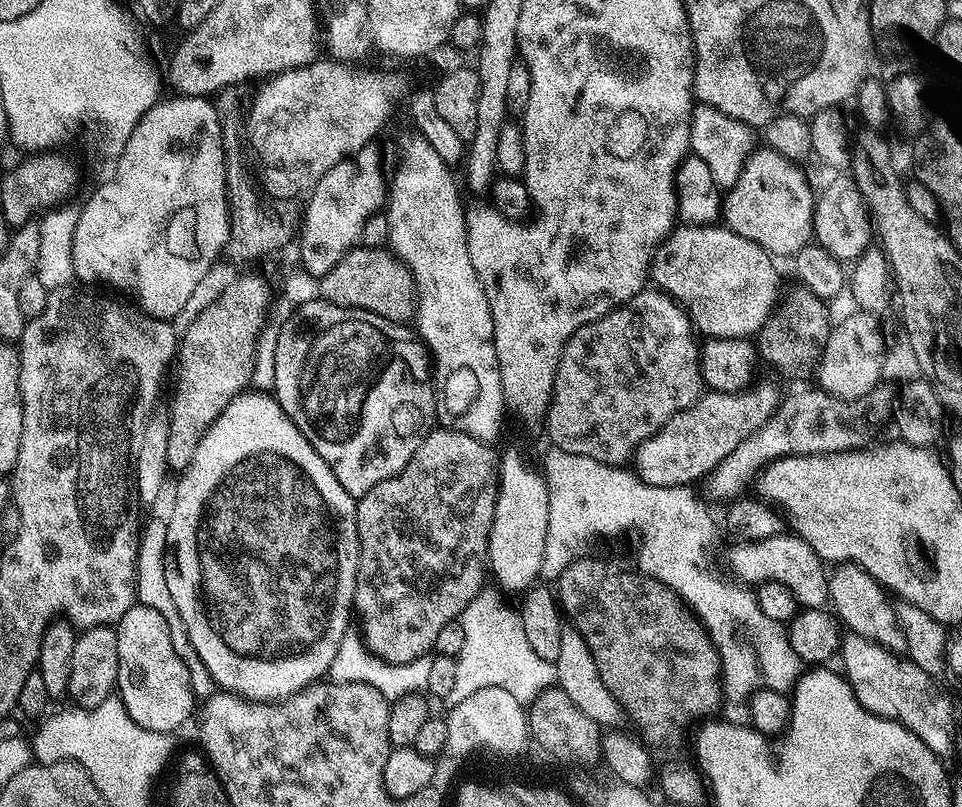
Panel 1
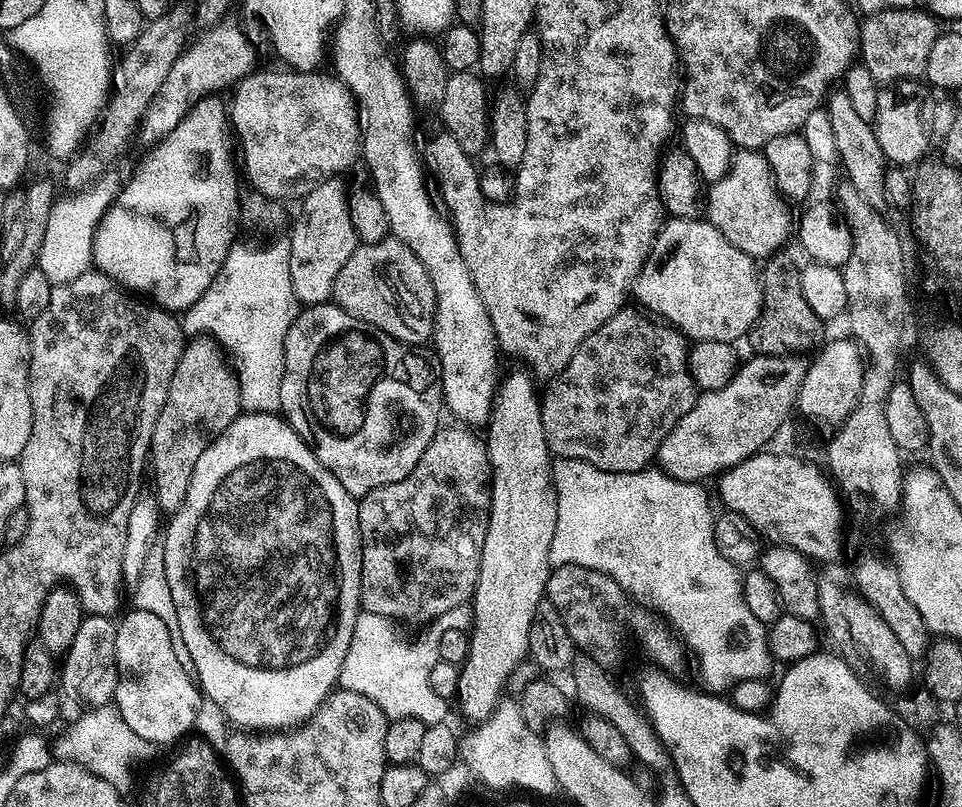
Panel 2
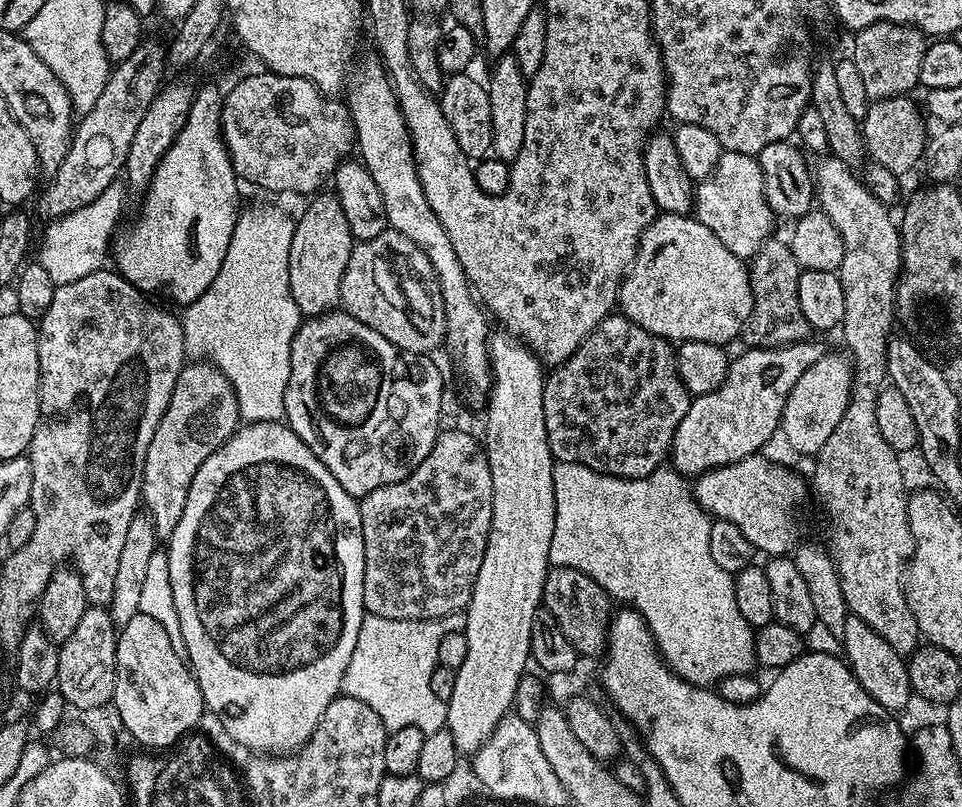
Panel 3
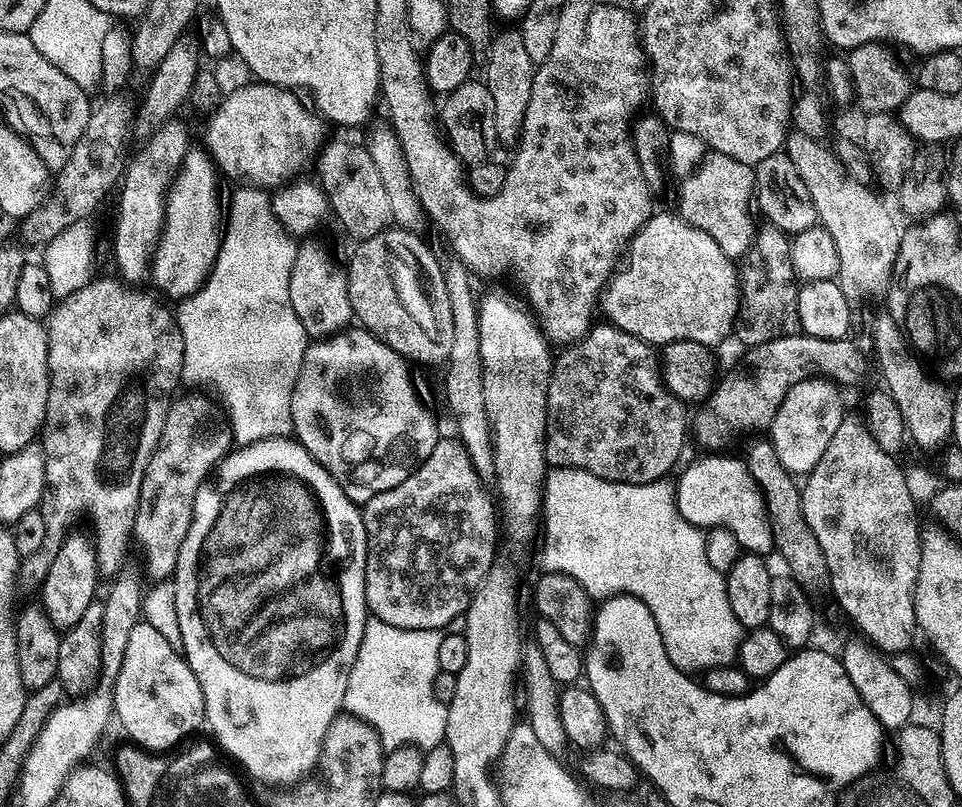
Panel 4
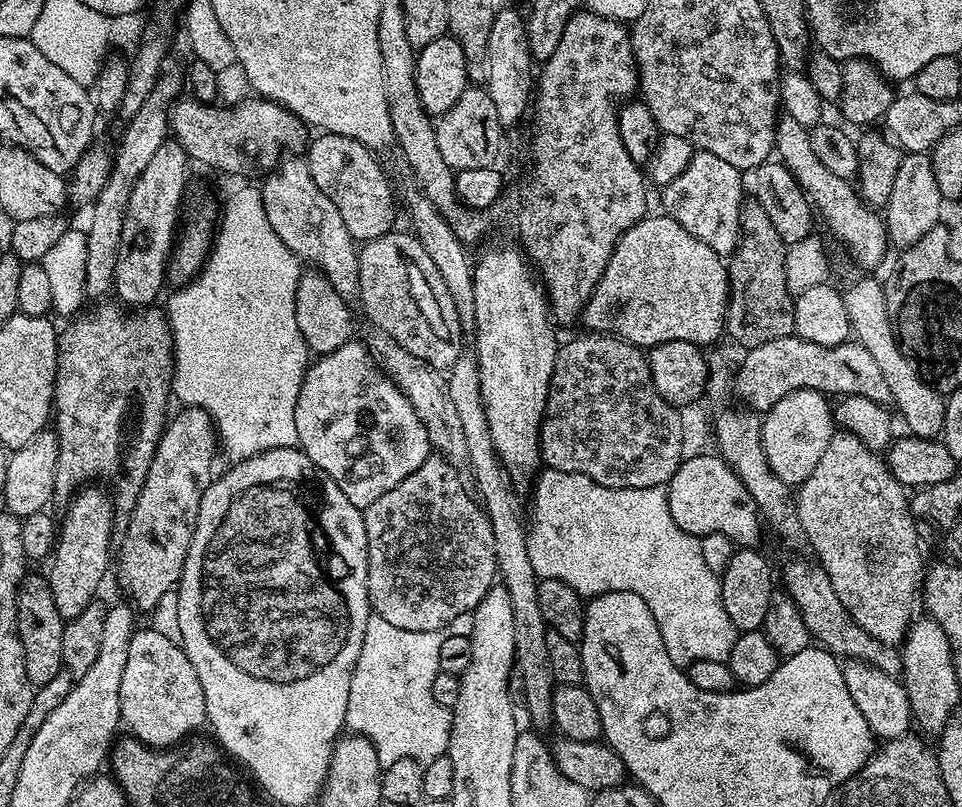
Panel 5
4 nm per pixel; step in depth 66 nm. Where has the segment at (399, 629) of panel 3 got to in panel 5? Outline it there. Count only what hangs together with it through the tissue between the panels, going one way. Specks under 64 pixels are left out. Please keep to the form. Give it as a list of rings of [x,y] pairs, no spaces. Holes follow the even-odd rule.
[[[375,614],[368,617],[362,650],[352,671],[344,723],[353,733],[371,740],[381,765],[402,758],[429,762],[447,753],[452,714],[434,702],[432,693],[434,678],[441,671],[438,646],[442,646],[444,638],[443,631],[398,630],[386,618]]]

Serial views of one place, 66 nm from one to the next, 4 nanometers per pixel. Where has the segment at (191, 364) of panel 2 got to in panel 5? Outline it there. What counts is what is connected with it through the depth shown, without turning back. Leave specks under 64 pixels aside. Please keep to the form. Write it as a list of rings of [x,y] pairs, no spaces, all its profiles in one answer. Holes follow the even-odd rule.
[[[187,406],[179,410],[176,417],[173,415],[167,421],[146,470],[136,506],[127,513],[128,529],[120,548],[120,580],[132,595],[131,603],[145,614],[151,613],[159,599],[179,585],[198,506],[214,479],[212,459],[216,452],[218,456],[218,433],[210,413],[204,408]]]

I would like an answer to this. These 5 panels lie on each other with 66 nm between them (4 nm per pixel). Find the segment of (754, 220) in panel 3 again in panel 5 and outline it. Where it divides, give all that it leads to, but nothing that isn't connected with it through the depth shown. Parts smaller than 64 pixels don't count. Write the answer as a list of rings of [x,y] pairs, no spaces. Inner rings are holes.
[[[693,151],[686,170],[682,170],[682,174],[678,174],[678,178],[674,178],[674,182],[663,185],[663,211],[667,215],[673,216],[678,222],[678,226],[682,226],[682,230],[686,230],[686,234],[698,238],[700,242],[706,242],[706,246],[710,246],[710,250],[717,252],[721,258],[731,257],[732,253],[736,251],[736,245],[740,242],[740,209],[746,199],[744,180],[740,176],[743,176],[741,169],[730,166],[730,162],[718,158],[718,154]]]

